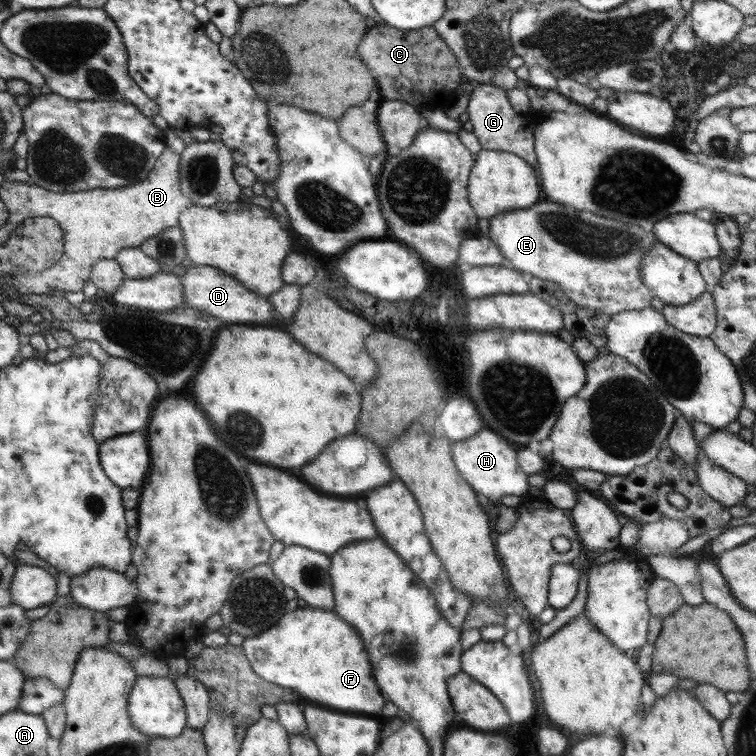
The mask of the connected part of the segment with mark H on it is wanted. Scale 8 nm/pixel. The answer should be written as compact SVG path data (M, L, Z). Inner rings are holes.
M479 430L473 438L455 442L451 447L454 465L474 492L483 494L491 502L500 501L502 496L523 496L528 489L527 475L515 460L515 448L489 430Z

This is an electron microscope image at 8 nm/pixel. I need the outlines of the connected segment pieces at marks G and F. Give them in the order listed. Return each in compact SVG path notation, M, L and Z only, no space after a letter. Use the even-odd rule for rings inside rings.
M474 85L471 94L466 97L466 114L471 123L472 133L480 147L488 151L510 152L537 171L532 134L535 125L545 116L545 113L536 114L536 112L528 111L523 114L515 114L509 104L506 91L493 85Z
M313 608L287 610L275 628L244 638L240 647L259 678L281 688L291 688L309 702L365 714L375 714L385 704L371 680L371 666L357 632L333 612Z

